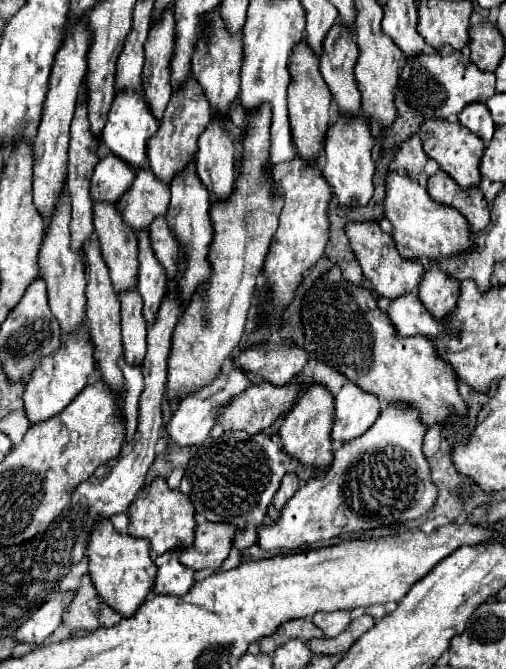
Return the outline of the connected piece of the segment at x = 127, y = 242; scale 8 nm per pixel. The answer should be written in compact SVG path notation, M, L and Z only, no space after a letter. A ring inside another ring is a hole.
M95 205L93 217L95 217L95 233L101 243L101 255L107 263L115 293L121 295L129 289L135 289L137 287L137 269L139 269L137 235L131 233L131 229L127 229L127 225L123 225L123 221L119 221L119 213L115 213L115 205Z

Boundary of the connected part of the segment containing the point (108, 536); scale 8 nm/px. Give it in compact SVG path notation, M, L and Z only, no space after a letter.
M103 521L103 525L99 525L99 529L95 529L95 533L91 535L87 555L89 555L89 575L101 599L111 609L119 611L123 617L131 617L145 601L145 597L153 591L153 581L157 573L147 541L121 535L113 529L111 521Z

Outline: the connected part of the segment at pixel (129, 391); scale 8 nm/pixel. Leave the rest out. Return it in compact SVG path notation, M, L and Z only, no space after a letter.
M123 365L123 377L125 377L125 427L127 427L127 439L133 437L133 431L137 429L137 399L143 391L143 375L141 367L129 367Z

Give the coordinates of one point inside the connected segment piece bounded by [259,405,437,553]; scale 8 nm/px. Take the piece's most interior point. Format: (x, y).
(383, 478)

